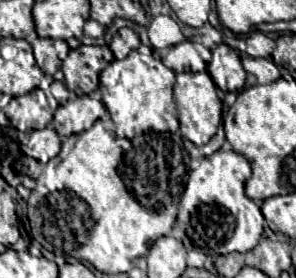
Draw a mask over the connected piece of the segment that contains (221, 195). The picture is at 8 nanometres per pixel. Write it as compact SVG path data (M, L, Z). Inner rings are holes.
M223 125L207 144L194 148L196 150L190 152L190 158L200 160L200 167L188 173L184 195L180 199L180 227L184 227L194 247L210 255L226 255L232 251L246 253L254 249L264 231L264 215L260 207L244 193L244 181L250 177L250 163L240 153L222 151L231 150ZM199 148L212 148L216 153L210 157L199 156Z

